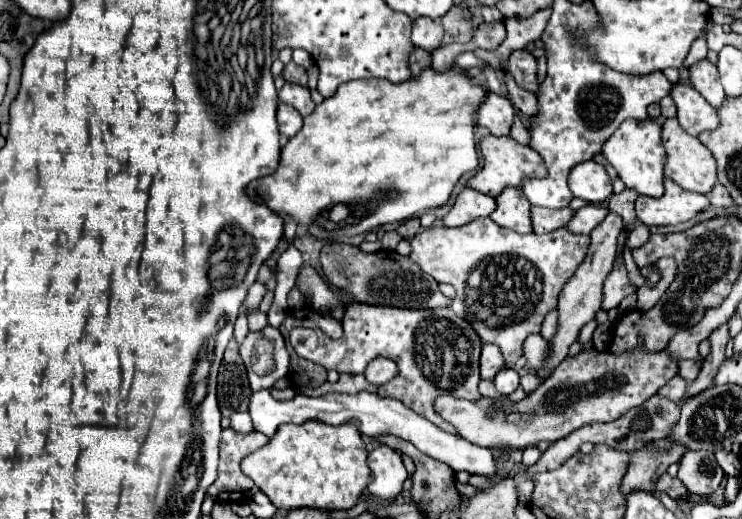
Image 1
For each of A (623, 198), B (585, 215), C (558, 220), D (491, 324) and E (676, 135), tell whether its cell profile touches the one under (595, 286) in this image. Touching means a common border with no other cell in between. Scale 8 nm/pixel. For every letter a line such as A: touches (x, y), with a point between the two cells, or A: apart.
A: touches (621, 218)
B: touches (598, 223)
C: apart
D: touches (574, 271)
E: apart

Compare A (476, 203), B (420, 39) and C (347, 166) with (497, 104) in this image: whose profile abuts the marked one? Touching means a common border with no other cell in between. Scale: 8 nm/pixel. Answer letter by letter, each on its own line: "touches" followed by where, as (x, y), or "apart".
A: apart
B: apart
C: touches (478, 106)

